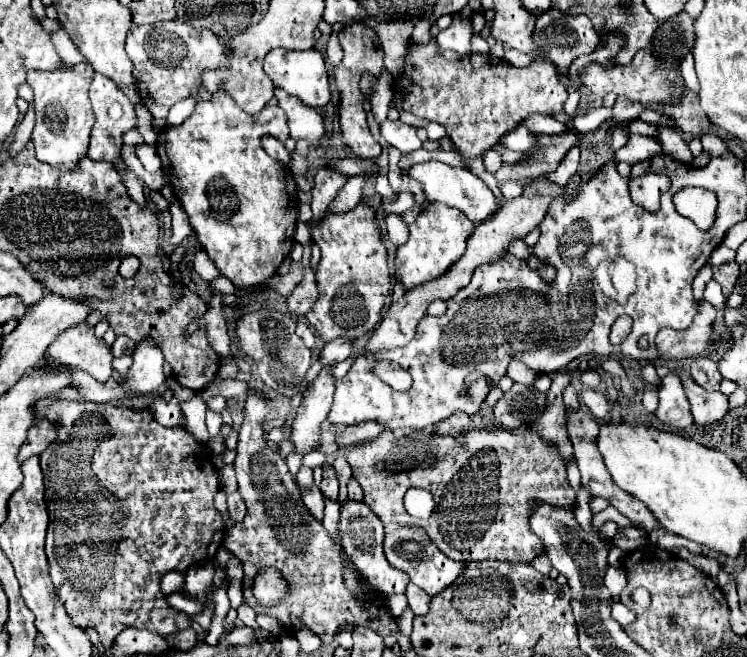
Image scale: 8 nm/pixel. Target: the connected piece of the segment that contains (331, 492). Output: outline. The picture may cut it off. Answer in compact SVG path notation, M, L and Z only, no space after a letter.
M324 468L324 480L320 484L320 490L326 498L338 500L338 476L332 468Z

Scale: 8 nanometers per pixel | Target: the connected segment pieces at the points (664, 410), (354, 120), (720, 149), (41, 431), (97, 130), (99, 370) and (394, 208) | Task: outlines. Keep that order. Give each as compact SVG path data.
M674 372L664 376L660 382L660 402L656 408L656 418L664 424L670 424L672 428L688 428L694 422L682 380L676 378Z
M346 26L340 30L338 38L340 38L340 46L344 50L344 58L338 64L338 68L334 68L334 80L336 80L336 88L340 92L340 110L338 110L338 124L344 136L344 142L350 146L350 150L358 156L358 158L376 158L382 152L382 146L372 138L368 124L366 124L366 112L364 112L364 94L360 90L360 74L364 74L364 70L368 70L370 74L380 74L384 70L384 50L380 40L376 40L376 34L372 32L374 38L368 38L368 32L360 32L360 26Z
M704 134L702 136L702 146L704 146L704 152L710 154L710 158L718 156L718 154L728 154L730 152L724 146L724 140L720 136L716 136L716 134Z
M42 418L28 430L28 438L20 448L18 462L24 462L34 454L42 454L54 440L56 440L56 424L50 422L48 418Z
M94 74L92 86L90 86L90 102L94 108L96 124L90 134L90 146L88 146L88 158L92 160L106 160L106 162L120 162L120 146L122 146L122 134L136 128L134 120L134 104L120 92L120 88L102 74Z
M88 322L60 334L60 338L56 338L48 348L48 354L58 364L84 370L102 382L110 380L114 372L112 348L102 338L94 336L94 328Z
M400 192L400 196L398 196L396 202L386 202L386 204L384 204L384 210L394 212L394 214L402 214L402 212L406 212L406 210L412 210L414 206L418 206L414 194L412 194L412 192Z

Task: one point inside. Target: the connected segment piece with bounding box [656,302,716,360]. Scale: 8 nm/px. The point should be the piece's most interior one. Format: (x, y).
(697, 340)

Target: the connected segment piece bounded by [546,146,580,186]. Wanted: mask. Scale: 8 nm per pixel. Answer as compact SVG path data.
M574 146L574 150L568 150L568 154L560 162L560 166L552 174L548 174L546 178L550 182L566 186L578 176L578 162L580 162L580 146Z

